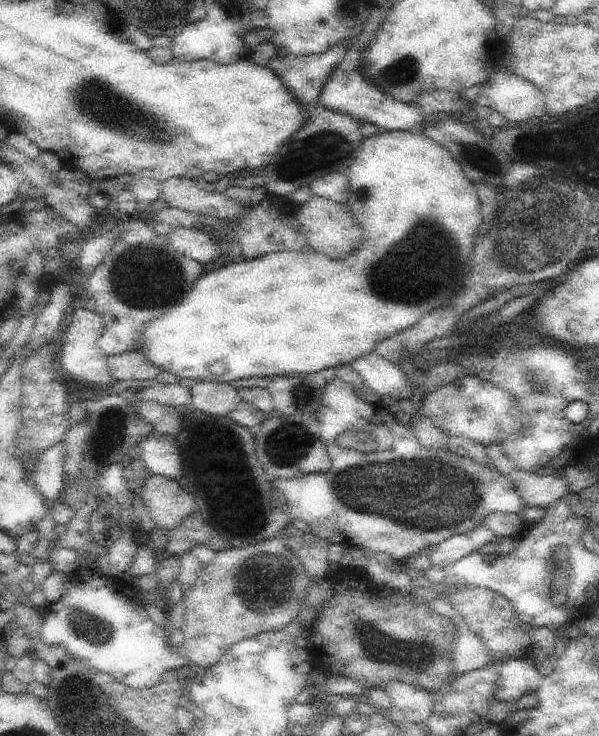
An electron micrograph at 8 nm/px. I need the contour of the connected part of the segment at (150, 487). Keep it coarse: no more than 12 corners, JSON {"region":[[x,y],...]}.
{"region":[[158,473],[140,495],[153,521],[175,529],[198,510],[178,482]]}

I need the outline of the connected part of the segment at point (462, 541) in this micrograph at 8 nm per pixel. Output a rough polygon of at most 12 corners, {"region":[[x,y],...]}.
{"region":[[486,525],[451,536],[428,551],[444,570],[497,536]]}

